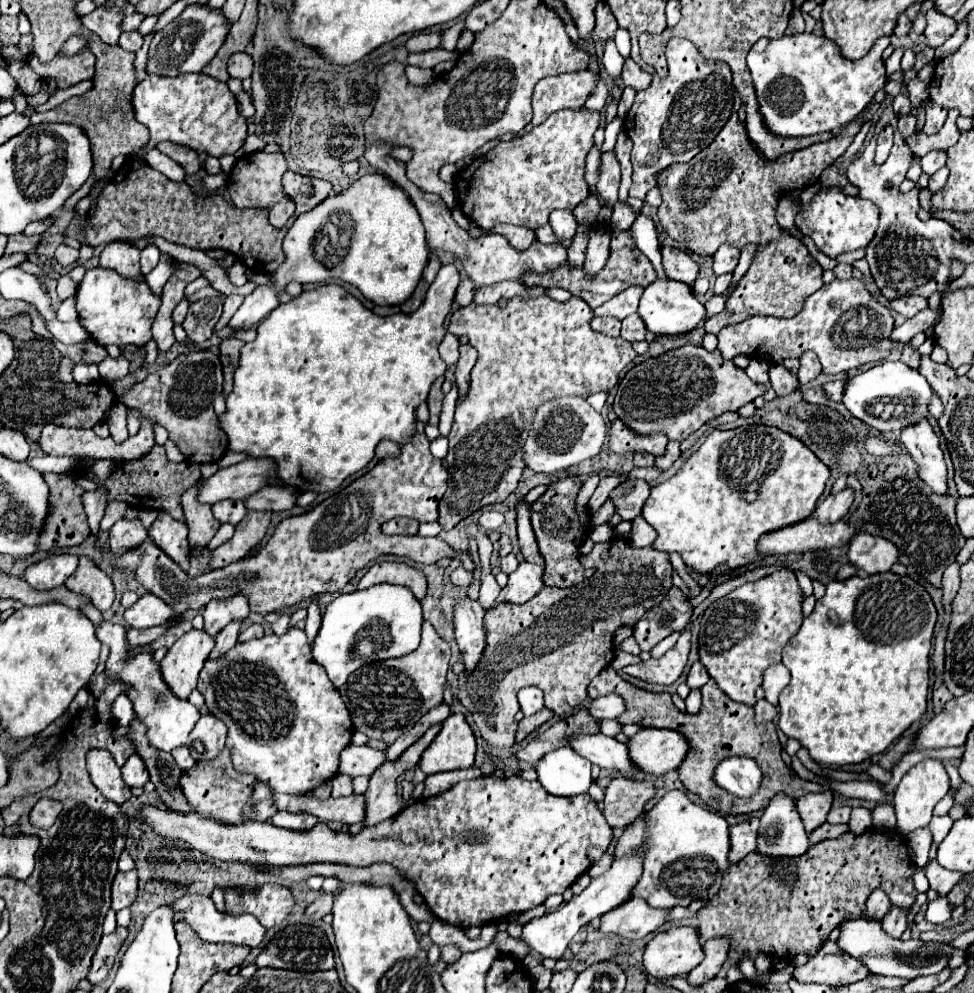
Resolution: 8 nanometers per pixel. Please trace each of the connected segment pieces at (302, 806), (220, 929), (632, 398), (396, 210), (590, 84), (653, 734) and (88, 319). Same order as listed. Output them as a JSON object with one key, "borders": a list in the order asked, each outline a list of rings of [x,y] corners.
{"borders":[[[[276,794],[276,804],[280,810],[312,812],[324,822],[336,820],[344,824],[356,824],[356,822],[364,822],[366,818],[366,796],[364,794],[350,794],[344,798],[326,798],[326,800]]],[[[186,894],[182,898],[178,898],[174,902],[174,908],[176,912],[184,912],[184,920],[196,928],[198,936],[202,940],[208,940],[208,942],[228,942],[228,944],[244,944],[244,946],[250,946],[250,948],[258,948],[262,942],[264,942],[264,936],[266,936],[266,928],[256,920],[256,916],[252,914],[242,914],[242,916],[232,916],[232,914],[226,914],[226,912],[218,912],[212,898],[208,896],[200,896],[200,894]]],[[[688,344],[630,368],[618,384],[612,408],[616,416],[640,436],[664,434],[670,440],[682,442],[710,418],[738,410],[762,396],[766,388],[764,384],[752,382],[732,360],[724,360],[718,350],[708,352],[702,346]]],[[[372,172],[364,174],[352,184],[348,184],[346,190],[340,194],[328,196],[322,200],[314,210],[300,214],[294,224],[288,228],[284,236],[284,254],[286,260],[278,266],[274,274],[270,274],[270,284],[256,286],[256,290],[244,298],[242,306],[230,320],[230,328],[252,328],[260,320],[264,320],[272,310],[280,306],[280,294],[286,290],[290,282],[300,284],[322,284],[330,278],[340,278],[352,286],[356,286],[368,300],[372,300],[378,306],[394,306],[402,304],[412,296],[416,284],[422,278],[422,270],[428,262],[430,248],[424,238],[424,226],[422,220],[412,204],[412,200],[406,196],[406,192],[396,186],[392,180],[388,180],[384,174]]],[[[566,72],[558,76],[542,78],[532,94],[532,126],[542,124],[552,112],[570,108],[580,110],[598,84],[598,72]]],[[[644,728],[628,740],[628,752],[646,774],[666,774],[676,770],[690,752],[690,740],[678,730]]],[[[100,266],[90,268],[86,272],[76,292],[76,308],[80,316],[78,320],[88,330],[88,334],[102,346],[110,344],[144,346],[148,340],[152,340],[152,322],[156,318],[160,304],[162,298],[150,290],[144,278],[140,280],[124,278],[118,272]]]]}

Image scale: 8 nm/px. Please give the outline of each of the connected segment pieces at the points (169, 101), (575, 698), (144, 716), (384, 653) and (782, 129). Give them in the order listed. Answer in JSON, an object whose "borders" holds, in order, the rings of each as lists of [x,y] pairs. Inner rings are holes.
{"borders":[[[[188,72],[188,74],[178,74],[174,78],[170,76],[158,76],[158,74],[148,74],[146,80],[142,80],[136,88],[134,88],[134,114],[136,120],[142,122],[148,130],[150,130],[150,140],[144,148],[140,148],[140,152],[134,152],[130,156],[138,156],[144,158],[148,150],[156,148],[158,142],[162,140],[170,140],[176,144],[184,144],[196,152],[208,152],[210,156],[220,158],[222,154],[234,154],[242,148],[244,140],[246,140],[246,118],[238,112],[236,108],[236,96],[230,92],[230,88],[226,86],[226,82],[220,82],[204,72]]],[[[626,538],[594,544],[592,552],[588,554],[588,564],[600,566],[598,572],[572,588],[546,586],[542,588],[542,592],[538,592],[532,600],[524,604],[506,602],[486,612],[488,648],[484,650],[476,672],[472,672],[466,682],[456,690],[456,696],[474,716],[482,738],[490,746],[514,746],[514,736],[518,728],[518,722],[514,720],[518,712],[516,694],[524,686],[540,688],[544,693],[545,707],[558,716],[570,716],[570,710],[574,710],[588,698],[588,684],[592,682],[592,678],[598,676],[614,660],[614,632],[624,624],[636,624],[652,606],[660,604],[672,588],[672,566],[668,554],[654,548],[634,548],[626,542]]],[[[104,620],[104,624],[100,628],[96,628],[96,634],[98,634],[98,640],[102,644],[108,644],[108,648],[110,648],[110,656],[106,660],[106,678],[116,680],[126,688],[124,694],[130,698],[138,720],[148,728],[146,732],[148,732],[150,744],[164,752],[172,752],[174,748],[184,746],[188,740],[188,734],[192,732],[194,724],[200,718],[198,708],[192,706],[190,702],[178,698],[170,690],[170,686],[162,678],[160,664],[154,660],[154,652],[150,652],[148,646],[136,646],[136,650],[140,650],[140,652],[136,652],[136,656],[132,654],[130,644],[126,640],[124,626]]],[[[376,584],[366,590],[354,590],[348,594],[340,594],[334,598],[322,616],[322,628],[312,644],[312,658],[326,668],[326,674],[334,688],[340,688],[346,678],[360,666],[366,664],[370,658],[360,658],[354,654],[354,644],[358,634],[368,628],[374,622],[384,622],[390,630],[392,644],[388,648],[378,650],[374,660],[386,660],[386,658],[398,658],[414,652],[420,644],[420,626],[422,626],[422,606],[416,600],[416,596],[406,586],[396,584]],[[338,672],[344,672],[348,676],[340,676]]],[[[804,32],[778,40],[760,38],[748,52],[748,68],[754,78],[764,122],[780,136],[812,136],[846,126],[884,88],[886,70],[882,52],[888,44],[890,38],[880,38],[866,56],[852,62],[826,36]]]]}

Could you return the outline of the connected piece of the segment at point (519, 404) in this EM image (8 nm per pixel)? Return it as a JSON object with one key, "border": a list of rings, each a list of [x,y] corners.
{"border":[[[548,296],[540,298],[512,298],[506,308],[498,306],[478,306],[470,304],[458,308],[452,318],[448,332],[466,334],[470,344],[478,350],[478,360],[472,370],[472,382],[468,396],[458,398],[452,432],[448,434],[450,450],[446,456],[448,468],[448,490],[440,500],[440,526],[444,530],[454,528],[460,520],[470,516],[482,506],[490,506],[508,498],[518,486],[524,472],[524,440],[532,428],[536,408],[560,396],[582,396],[588,398],[596,392],[608,392],[620,380],[620,372],[634,362],[638,356],[630,342],[622,338],[612,338],[598,334],[590,328],[592,308],[580,300],[572,298],[568,302],[556,302]]]}

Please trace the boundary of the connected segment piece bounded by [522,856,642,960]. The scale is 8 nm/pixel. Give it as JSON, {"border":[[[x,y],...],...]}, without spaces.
{"border":[[[624,856],[624,858],[614,858],[614,864],[612,868],[602,874],[600,878],[594,878],[588,888],[574,896],[568,904],[560,906],[560,910],[554,910],[554,912],[546,912],[544,916],[540,918],[532,918],[530,922],[526,922],[522,926],[522,940],[532,948],[536,950],[538,954],[546,956],[546,958],[556,958],[560,960],[566,946],[570,944],[570,940],[574,938],[574,934],[584,926],[588,924],[592,918],[598,918],[602,916],[604,912],[610,912],[612,908],[616,908],[616,904],[622,904],[624,900],[628,900],[630,896],[630,890],[632,886],[638,882],[642,874],[642,858],[640,856]]]}

